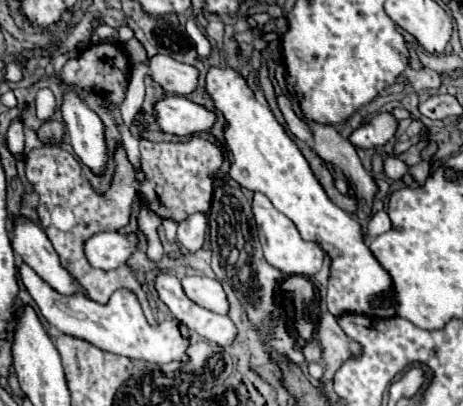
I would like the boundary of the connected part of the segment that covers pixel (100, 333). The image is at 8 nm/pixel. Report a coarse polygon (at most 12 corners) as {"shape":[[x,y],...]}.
{"shape":[[26,263],[20,277],[60,333],[148,363],[186,359],[188,327],[150,327],[138,299],[108,305],[50,291]]}

